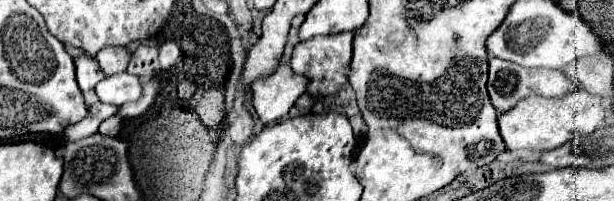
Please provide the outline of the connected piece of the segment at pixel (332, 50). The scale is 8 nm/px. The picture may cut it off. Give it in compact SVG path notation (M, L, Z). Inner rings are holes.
M345 31L343 35L325 35L325 37L315 37L309 41L301 41L291 57L291 67L295 73L303 73L311 79L309 83L309 93L313 97L327 97L331 93L337 93L341 85L347 83L347 73L349 73L349 63L353 55L353 35L355 31Z

